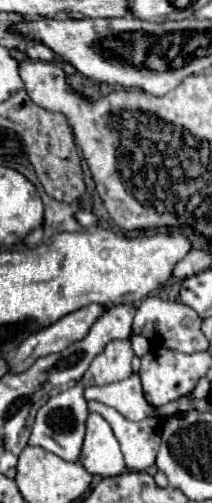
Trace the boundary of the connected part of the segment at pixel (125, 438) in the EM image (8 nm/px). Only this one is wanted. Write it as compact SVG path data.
M88 401L88 411L100 413L110 423L116 439L120 441L126 467L130 471L144 471L154 465L156 451L160 445L160 419L150 417L142 421L130 421L116 409L98 401Z

